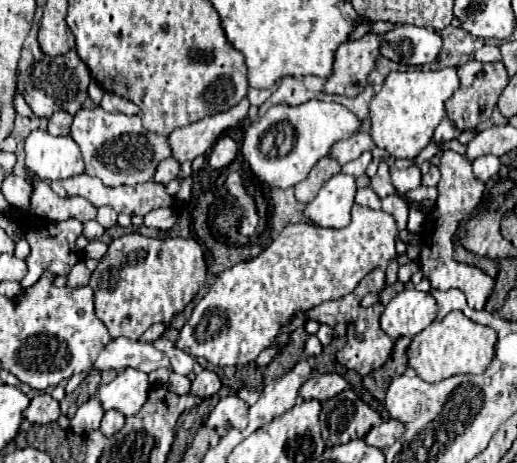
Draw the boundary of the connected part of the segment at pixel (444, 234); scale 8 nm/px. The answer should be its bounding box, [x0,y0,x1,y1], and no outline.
[420,150,494,310]

